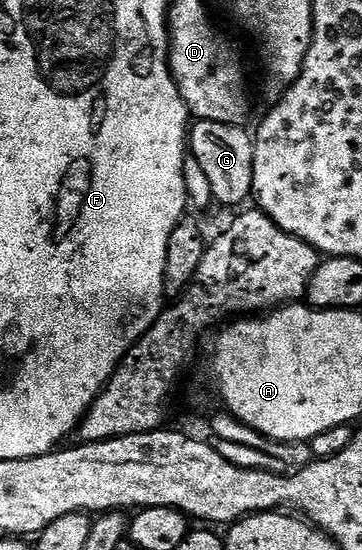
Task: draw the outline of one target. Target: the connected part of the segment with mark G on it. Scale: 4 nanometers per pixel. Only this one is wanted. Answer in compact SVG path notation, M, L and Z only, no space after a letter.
M197 119L196 122L192 124L189 128L189 133L187 136L187 147L191 152L191 158L195 161L199 161L199 166L203 169L203 174L207 176L207 182L211 184L211 193L213 194L214 200L219 204L222 203L225 207L237 207L240 208L242 205L240 203L250 202L251 196L253 194L253 178L255 177L255 165L253 162L255 161L255 153L253 152L253 141L254 136L252 134L249 135L245 132L246 128L244 126L235 124L235 123L220 123L219 121L207 121L206 119Z

